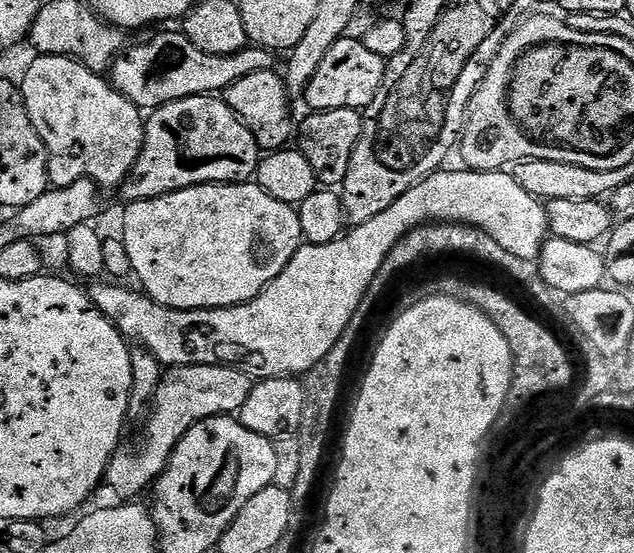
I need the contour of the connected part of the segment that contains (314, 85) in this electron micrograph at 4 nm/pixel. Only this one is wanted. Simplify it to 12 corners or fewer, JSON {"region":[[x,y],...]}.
{"region":[[360,39],[327,50],[303,100],[364,110],[387,62]]}

